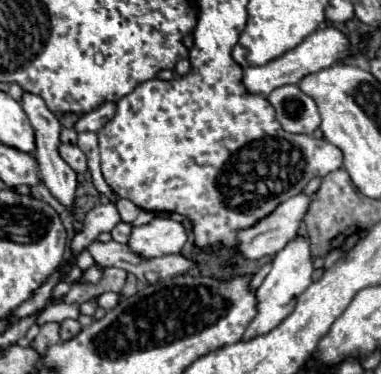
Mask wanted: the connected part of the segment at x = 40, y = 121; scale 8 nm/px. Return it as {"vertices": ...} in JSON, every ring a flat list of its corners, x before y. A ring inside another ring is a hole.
{"vertices":[[24,92,22,96,22,108,30,120,30,124,34,126,36,130,36,160,38,160,38,166,40,166,40,174,42,174,42,182,48,186,48,190,64,204,72,210,74,206,74,192,76,192,76,172,62,160,58,148,60,148,60,132,62,132,62,126,58,122,58,118,54,116,54,112,48,110,48,106,44,104,44,100,40,96,34,96,34,94,28,94]]}

